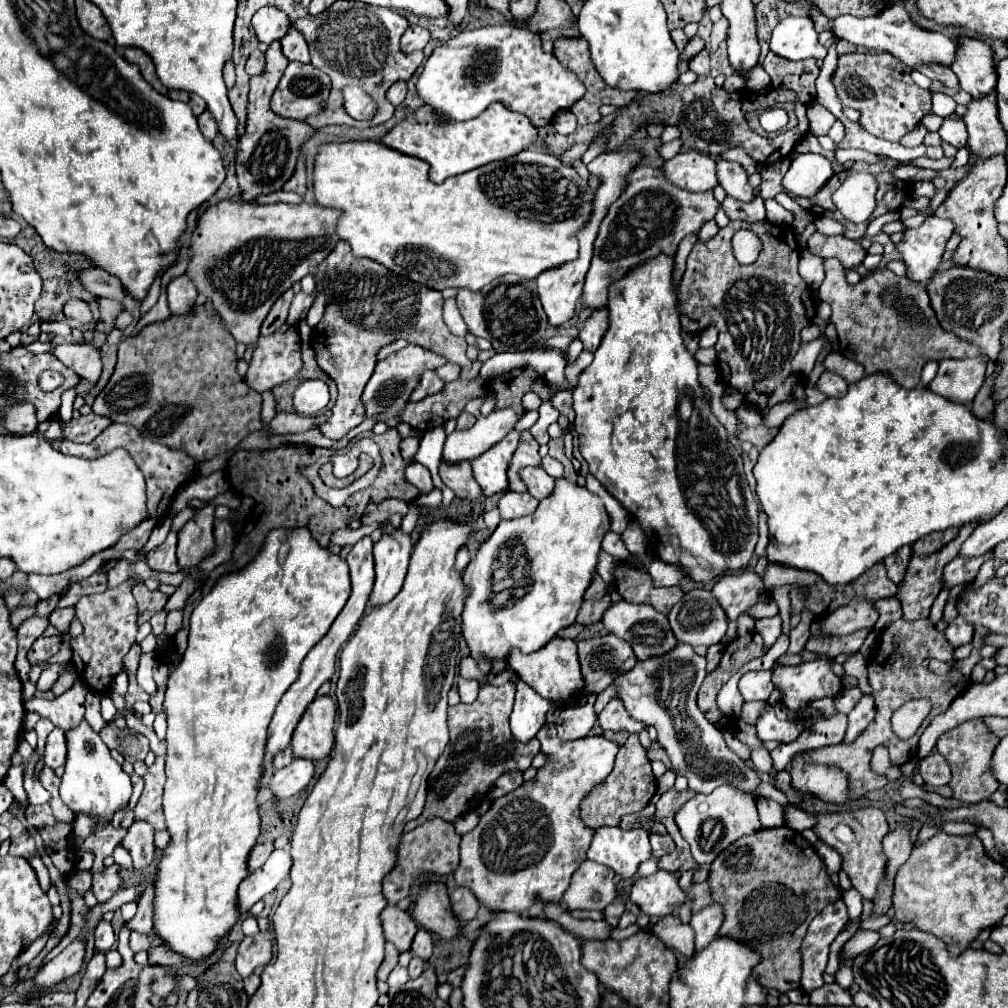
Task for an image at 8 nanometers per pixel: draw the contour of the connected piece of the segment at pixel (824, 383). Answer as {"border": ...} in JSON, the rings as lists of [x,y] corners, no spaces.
{"border":[[[823,372],[821,378],[817,380],[815,388],[821,390],[825,396],[837,398],[837,396],[847,392],[847,382],[839,374],[835,374],[835,372]]]}

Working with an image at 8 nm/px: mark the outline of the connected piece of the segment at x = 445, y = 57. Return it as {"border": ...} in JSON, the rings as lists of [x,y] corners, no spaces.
{"border":[[[495,24],[475,30],[463,30],[435,48],[417,78],[417,94],[427,106],[433,108],[433,114],[441,124],[469,120],[473,116],[479,116],[489,104],[501,102],[509,110],[525,114],[535,126],[541,128],[551,122],[555,112],[567,110],[573,102],[577,102],[585,94],[585,86],[571,70],[561,66],[553,54],[543,52],[541,38],[537,34],[515,24]]]}

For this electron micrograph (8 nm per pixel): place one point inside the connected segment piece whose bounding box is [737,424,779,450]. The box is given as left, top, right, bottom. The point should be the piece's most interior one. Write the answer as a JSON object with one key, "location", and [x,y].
{"location":[759,436]}

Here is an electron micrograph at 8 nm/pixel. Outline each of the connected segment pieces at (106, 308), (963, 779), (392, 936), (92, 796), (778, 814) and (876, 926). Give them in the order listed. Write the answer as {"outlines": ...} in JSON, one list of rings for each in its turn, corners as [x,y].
{"outlines":[[[[99,298],[99,310],[101,310],[101,318],[99,318],[99,324],[97,324],[97,332],[109,334],[115,326],[117,316],[123,312],[123,304]]],[[[969,720],[961,726],[955,726],[953,730],[945,732],[937,740],[937,750],[941,756],[947,758],[947,764],[951,768],[951,790],[953,798],[965,804],[975,804],[981,800],[989,800],[991,794],[997,790],[997,780],[989,774],[989,760],[997,746],[999,738],[991,734],[991,730],[983,724],[983,720]]],[[[387,906],[381,912],[381,922],[387,942],[393,942],[399,952],[407,952],[417,934],[417,924],[411,914],[399,910],[397,906]]],[[[85,720],[75,730],[67,732],[67,764],[61,782],[61,800],[73,812],[87,814],[95,820],[93,834],[101,832],[111,822],[113,814],[129,802],[131,790],[133,786],[129,774],[125,774],[123,768],[111,758],[109,748]]],[[[763,800],[757,802],[757,810],[759,810],[759,820],[763,824],[763,828],[777,828],[783,826],[783,810],[777,802],[773,800]]],[[[863,900],[863,911],[861,915],[860,928],[865,930],[879,931],[882,927],[891,922],[891,918],[886,914],[872,917],[872,908],[872,902],[869,902],[869,900]]]]}

